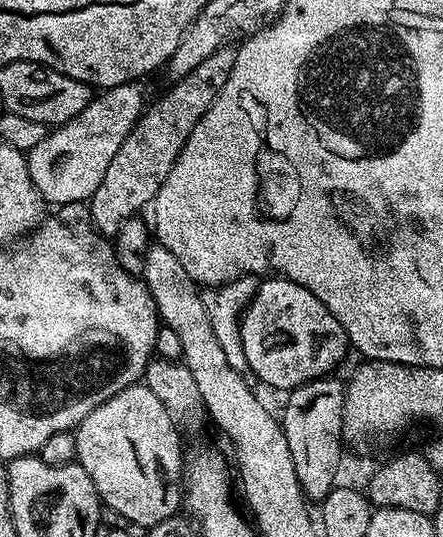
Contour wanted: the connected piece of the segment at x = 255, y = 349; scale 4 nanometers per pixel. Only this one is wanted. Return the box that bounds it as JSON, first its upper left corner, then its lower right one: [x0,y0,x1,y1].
[241,277,351,393]

